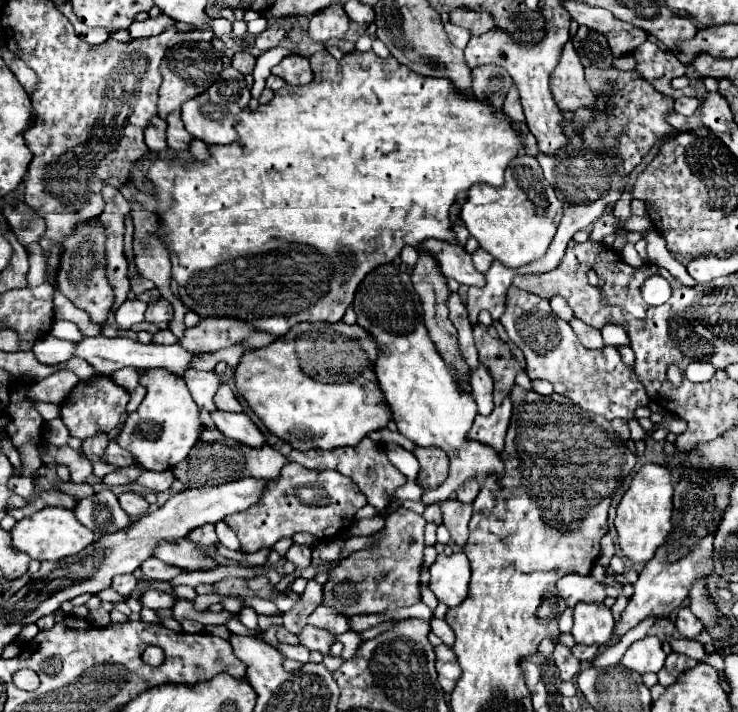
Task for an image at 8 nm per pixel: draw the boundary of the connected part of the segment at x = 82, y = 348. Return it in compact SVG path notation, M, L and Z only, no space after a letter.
M94 336L94 338L82 338L80 342L76 342L76 350L74 356L86 360L96 372L100 374L112 374L120 368L132 366L132 368L166 368L174 374L184 374L186 366L190 364L192 358L200 356L200 354L186 354L186 350L182 350L180 344L172 344L172 346L162 346L162 344L140 344L136 340L124 338L124 336L116 336L116 338L106 338L106 336Z

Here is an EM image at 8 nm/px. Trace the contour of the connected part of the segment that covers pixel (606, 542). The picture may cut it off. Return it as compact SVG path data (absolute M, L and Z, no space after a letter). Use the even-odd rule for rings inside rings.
M606 534L606 536L602 538L602 554L600 554L598 562L602 562L602 564L606 564L606 566L608 566L610 558L615 555L615 550L616 546L614 544L614 540L610 538L610 534Z

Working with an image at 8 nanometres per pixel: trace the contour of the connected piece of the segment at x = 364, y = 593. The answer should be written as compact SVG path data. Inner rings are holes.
M398 508L386 518L384 536L372 544L370 548L354 552L350 558L346 558L338 568L330 572L330 580L324 586L324 604L340 610L346 614L346 618L352 618L354 614L374 614L374 612L386 612L396 610L404 606L412 606L420 602L420 570L422 570L422 550L424 550L424 526L426 520L410 512L406 508Z

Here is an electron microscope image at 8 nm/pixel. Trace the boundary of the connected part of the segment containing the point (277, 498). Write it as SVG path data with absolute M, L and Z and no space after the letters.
M286 464L282 468L282 474L266 488L260 502L256 506L252 506L252 510L230 514L230 518L226 518L224 522L236 532L244 552L256 552L260 548L272 548L280 538L294 536L296 532L310 532L318 540L330 540L354 524L352 522L354 514L364 504L366 504L366 496L358 490L358 486L350 478L338 474L336 470L308 470L298 464Z

